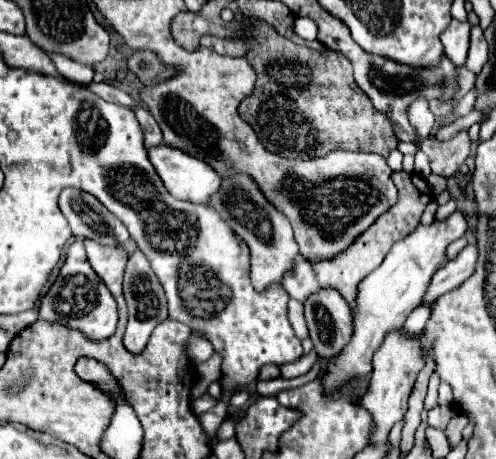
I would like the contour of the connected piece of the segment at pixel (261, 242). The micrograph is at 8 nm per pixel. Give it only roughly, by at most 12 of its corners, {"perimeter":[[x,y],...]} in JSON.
{"perimeter":[[250,174],[222,178],[210,206],[250,248],[262,292],[292,270],[288,218]]}

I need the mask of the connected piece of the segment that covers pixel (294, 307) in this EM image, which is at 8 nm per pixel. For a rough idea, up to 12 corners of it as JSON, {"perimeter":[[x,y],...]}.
{"perimeter":[[288,302],[288,320],[300,340],[308,336],[304,306]]}

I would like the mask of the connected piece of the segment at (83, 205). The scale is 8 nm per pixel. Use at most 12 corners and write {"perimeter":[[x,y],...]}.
{"perimeter":[[64,188],[60,210],[74,236],[104,246],[130,240],[92,194]]}

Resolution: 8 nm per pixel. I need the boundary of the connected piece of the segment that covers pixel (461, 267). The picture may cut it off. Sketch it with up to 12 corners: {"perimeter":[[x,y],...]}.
{"perimeter":[[476,244],[446,260],[430,280],[422,306],[458,288],[476,264]]}

